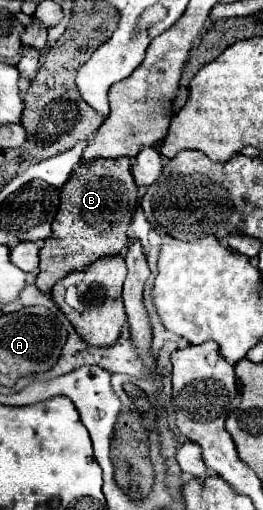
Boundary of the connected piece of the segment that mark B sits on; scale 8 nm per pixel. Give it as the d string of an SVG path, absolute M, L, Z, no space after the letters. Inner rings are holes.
M129 157L95 159L91 163L81 163L71 173L59 193L61 205L51 223L53 233L39 251L41 265L35 281L39 291L51 293L51 287L71 271L85 271L97 259L119 255L121 249L129 245L127 227L139 201L129 167Z

